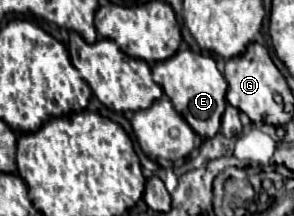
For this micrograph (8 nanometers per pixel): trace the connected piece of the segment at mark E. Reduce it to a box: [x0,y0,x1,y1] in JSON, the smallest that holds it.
[152,50,228,138]

